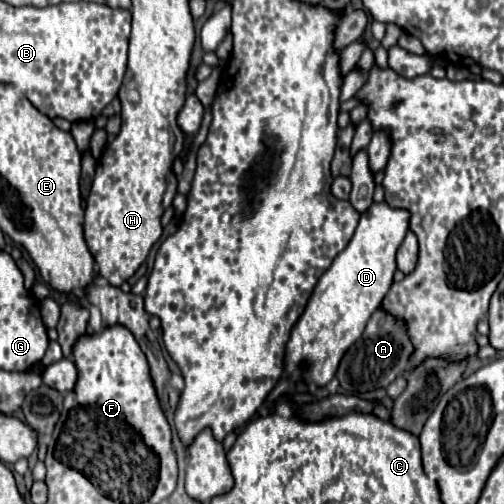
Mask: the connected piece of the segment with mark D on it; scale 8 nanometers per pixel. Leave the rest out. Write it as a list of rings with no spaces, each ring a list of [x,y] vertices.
[[[386,201],[374,203],[362,213],[354,237],[320,277],[302,317],[292,329],[292,337],[286,345],[286,371],[294,379],[304,377],[308,383],[322,387],[334,377],[342,355],[360,337],[370,315],[378,309],[392,285],[396,251],[408,227],[410,211],[394,209]]]

